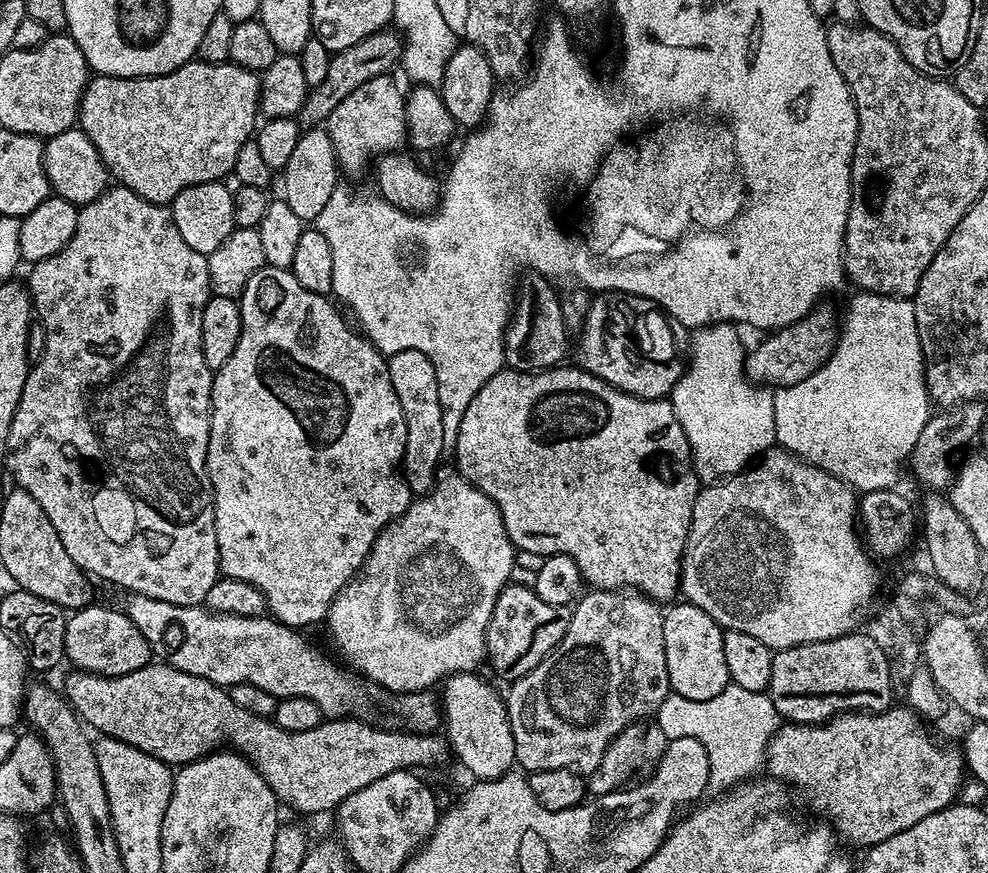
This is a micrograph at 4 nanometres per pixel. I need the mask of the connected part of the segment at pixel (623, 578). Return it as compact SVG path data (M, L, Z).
M557 366L545 372L515 372L513 368L503 367L466 406L454 451L459 475L463 476L478 490L485 492L498 506L506 534L513 548L521 553L529 552L535 558L546 556L569 556L578 562L578 570L584 575L585 585L596 590L635 590L657 602L672 602L680 592L680 565L684 563L684 547L688 541L688 531L692 521L692 511L696 495L700 492L702 481L696 474L692 462L692 450L688 439L672 409L671 399L647 400L631 396L621 388L614 388L605 380L590 375L579 366L564 368Z

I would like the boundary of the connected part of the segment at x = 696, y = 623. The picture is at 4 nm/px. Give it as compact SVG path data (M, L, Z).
M676 602L672 609L664 612L662 622L662 638L666 642L666 670L668 671L668 687L673 692L682 694L682 698L694 698L695 700L709 700L714 694L722 694L730 681L726 670L726 653L722 650L725 629L721 628L706 610L698 610L698 606L687 602Z

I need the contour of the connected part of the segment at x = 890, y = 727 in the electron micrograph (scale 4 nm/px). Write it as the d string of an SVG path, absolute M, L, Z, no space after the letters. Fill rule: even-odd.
M893 706L884 712L841 712L823 724L784 722L768 742L766 772L768 768L773 781L793 784L814 811L828 816L824 818L841 841L849 840L860 850L867 850L894 834L902 834L902 830L910 830L914 822L949 808L960 795L966 780L963 751L935 744L920 724L924 725L921 717L908 706Z

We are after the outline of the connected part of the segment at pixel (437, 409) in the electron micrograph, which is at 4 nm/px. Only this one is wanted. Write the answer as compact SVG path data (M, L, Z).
M402 350L387 357L387 361L390 384L406 421L406 446L401 460L404 480L415 497L427 496L438 483L437 468L447 447L437 375L430 358L420 350Z

